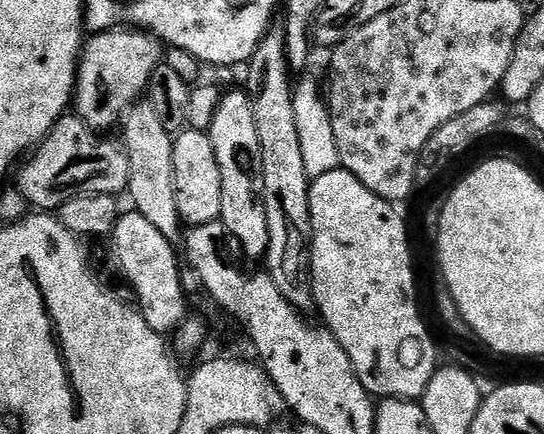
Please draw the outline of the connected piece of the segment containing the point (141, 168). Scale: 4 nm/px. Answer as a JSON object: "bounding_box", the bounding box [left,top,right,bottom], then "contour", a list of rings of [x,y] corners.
{"bounding_box":[124,100,184,244],"contour":[[[149,100],[139,101],[130,107],[130,113],[124,119],[126,138],[124,145],[130,160],[130,185],[128,195],[134,201],[133,209],[146,217],[164,237],[175,244],[184,238],[184,223],[176,208],[176,184],[174,183],[174,165],[172,152],[174,138],[171,131],[164,128],[154,103]]]}

